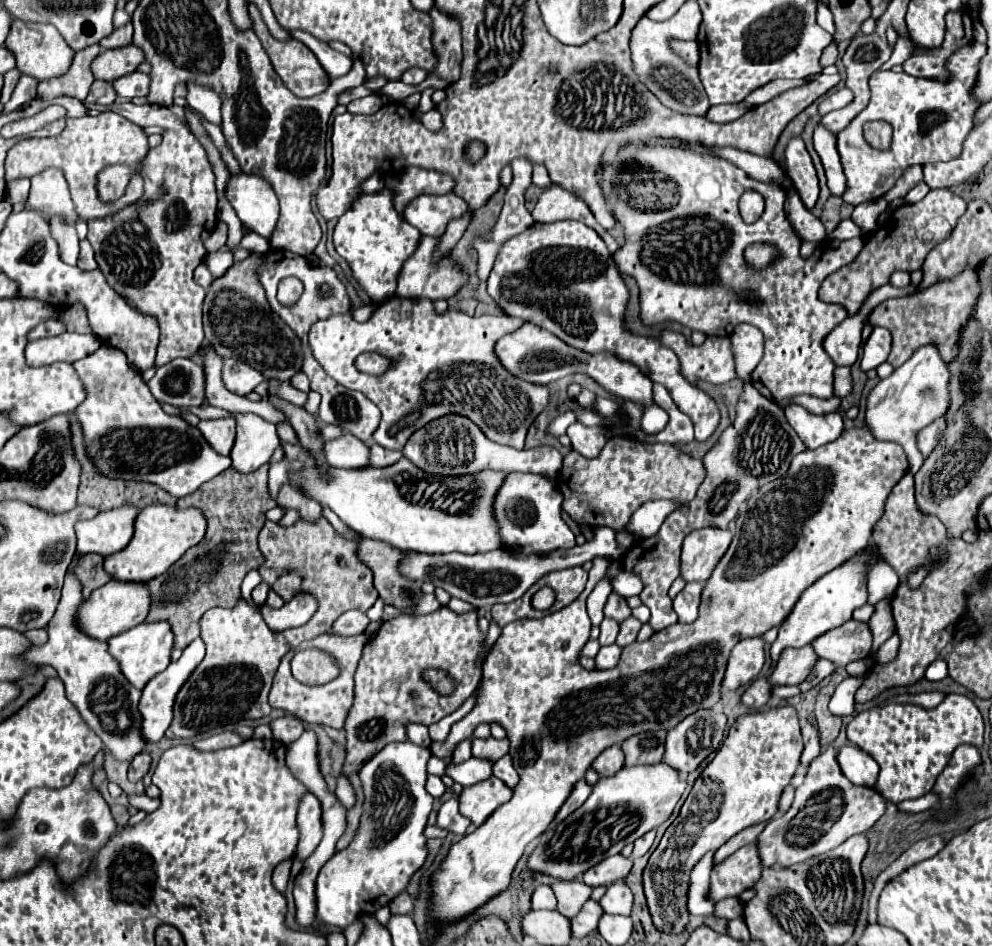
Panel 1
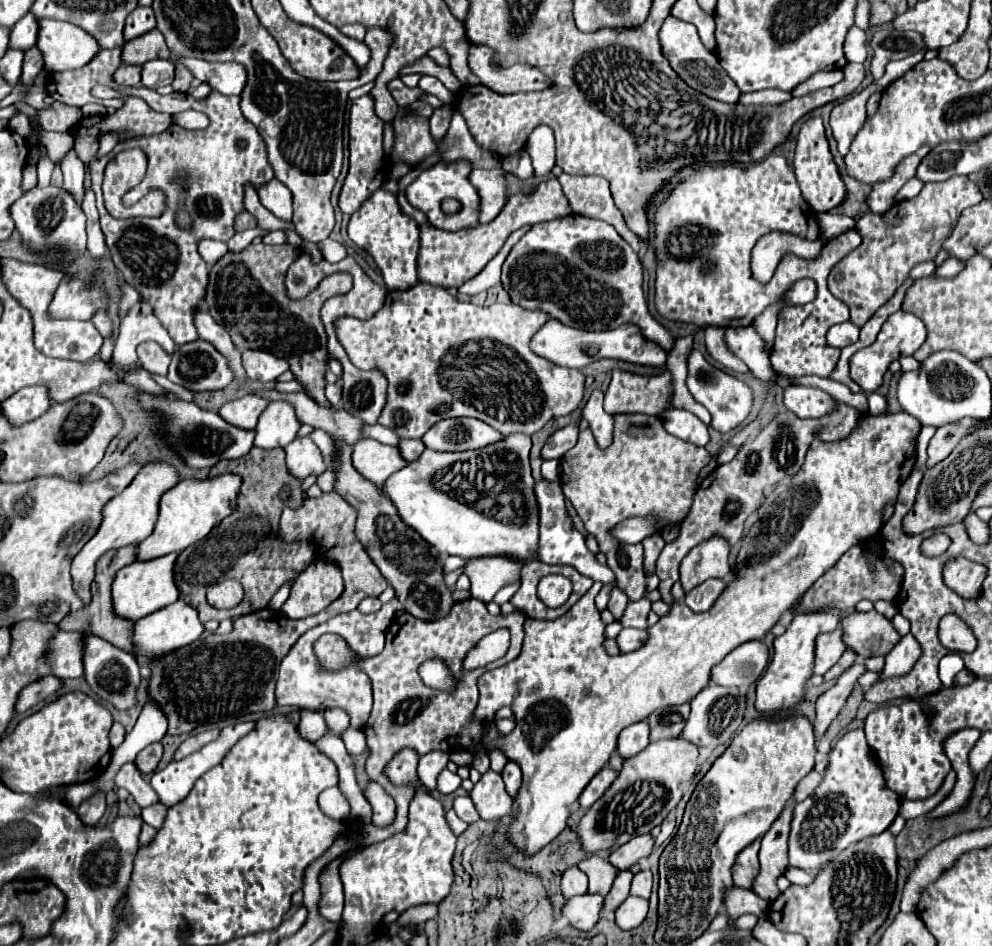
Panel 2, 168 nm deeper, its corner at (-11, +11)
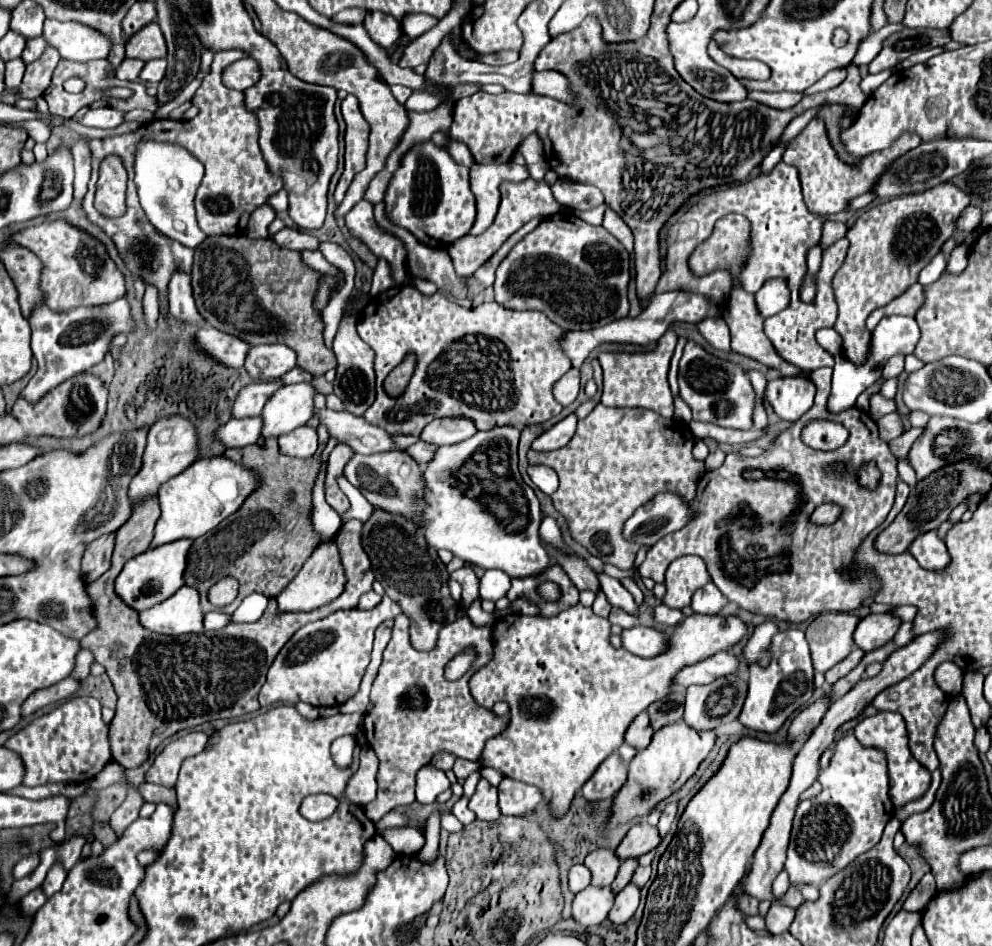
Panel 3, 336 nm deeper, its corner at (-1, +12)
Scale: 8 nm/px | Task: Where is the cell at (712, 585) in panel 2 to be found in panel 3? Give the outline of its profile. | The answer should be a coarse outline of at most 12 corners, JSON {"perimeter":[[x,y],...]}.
{"perimeter":[[714,583],[700,587],[690,603],[700,615],[720,613],[726,597]]}

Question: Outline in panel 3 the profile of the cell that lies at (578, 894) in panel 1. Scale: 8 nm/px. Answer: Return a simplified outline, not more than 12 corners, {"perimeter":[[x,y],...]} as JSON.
{"perimeter":[[610,849],[586,855],[592,885],[608,887],[620,859]]}

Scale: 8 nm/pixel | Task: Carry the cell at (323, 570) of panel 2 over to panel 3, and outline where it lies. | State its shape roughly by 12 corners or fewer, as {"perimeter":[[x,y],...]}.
{"perimeter":[[322,541],[276,597],[312,611],[344,591],[334,541]]}

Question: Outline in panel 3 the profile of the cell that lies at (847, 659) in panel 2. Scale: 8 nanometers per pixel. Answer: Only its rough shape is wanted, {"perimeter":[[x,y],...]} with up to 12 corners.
{"perimeter":[[854,649],[844,661],[826,673],[826,683],[834,685],[858,665],[862,649]]}

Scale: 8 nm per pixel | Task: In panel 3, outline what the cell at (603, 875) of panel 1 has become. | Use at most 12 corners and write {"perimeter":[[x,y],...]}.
{"perimeter":[[634,825],[616,857],[636,859],[660,843],[656,827]]}

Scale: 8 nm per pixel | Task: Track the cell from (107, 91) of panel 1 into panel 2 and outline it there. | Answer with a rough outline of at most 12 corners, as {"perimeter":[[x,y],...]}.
{"perimeter":[[120,66],[114,74],[120,86],[138,86],[142,66]]}

